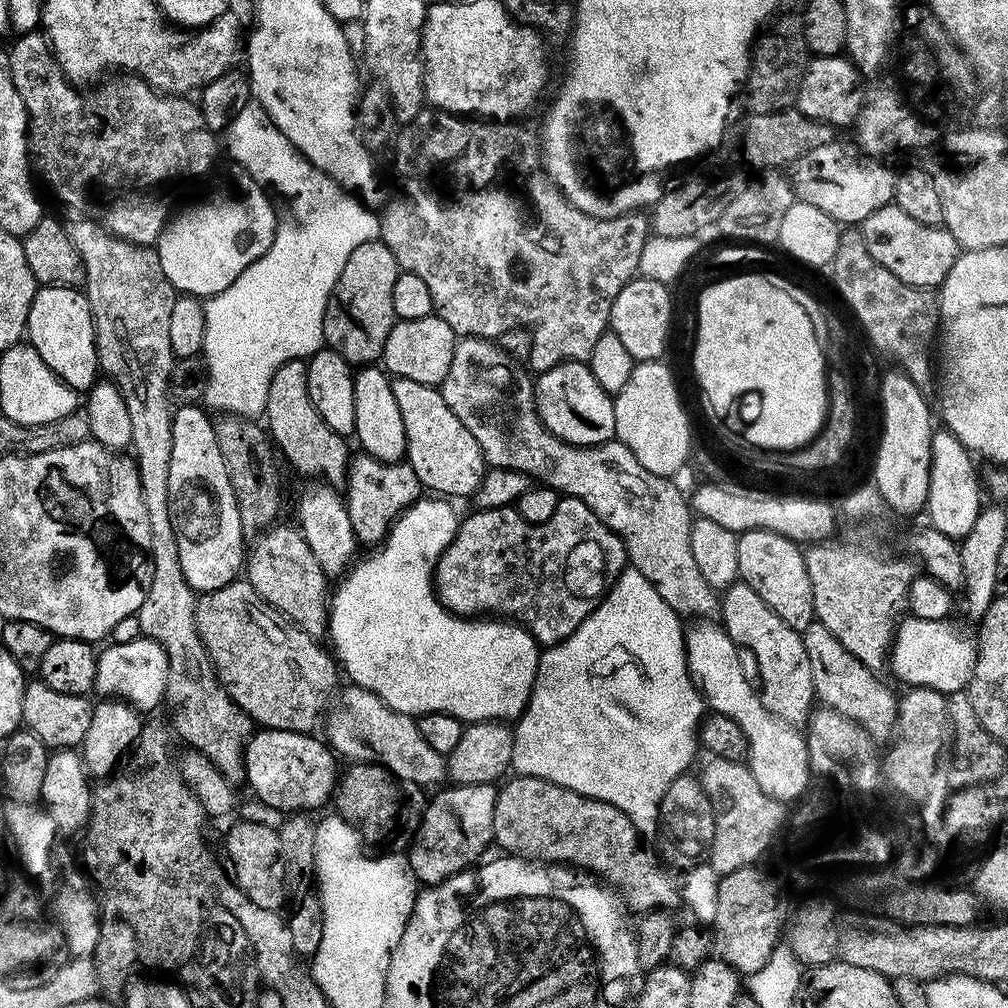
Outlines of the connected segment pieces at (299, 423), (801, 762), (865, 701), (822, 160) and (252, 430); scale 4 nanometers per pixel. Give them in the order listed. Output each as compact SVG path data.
M302 360L286 362L270 382L270 390L266 394L266 406L263 415L268 416L267 431L274 441L275 447L292 463L296 472L304 476L325 476L332 486L343 485L350 463L349 441L345 437L334 434L322 422L318 410L314 410L314 402L308 397L306 374L308 365Z
M699 621L685 631L684 649L687 654L688 674L704 697L705 703L717 715L730 717L738 723L745 734L748 742L746 758L758 786L783 804L790 804L790 801L798 797L801 799L806 794L804 792L810 778L812 779L808 741L799 729L782 723L766 710L757 689L753 683L752 686L750 684L740 658L741 651L727 632L717 623Z
M814 622L809 626L807 632L803 633L804 645L806 646L806 658L810 658L810 674L814 677L814 690L816 699L823 707L833 708L838 714L850 718L861 728L866 730L866 734L877 742L883 740L891 741L898 725L898 696L892 693L882 681L877 673L871 668L864 667L864 664L857 660L852 653L848 653L834 636L819 622Z
M817 143L805 156L800 156L791 165L790 181L795 199L801 204L818 206L822 214L834 218L841 226L860 226L868 215L889 203L892 184L888 172L877 157L860 151L855 143Z
M224 414L219 419L213 423L212 430L218 442L218 451L222 453L222 463L226 466L226 478L230 478L230 486L238 504L238 518L245 533L259 534L273 527L277 519L276 511L280 508L276 464L272 461L274 448L269 433L261 425L260 429L252 418Z

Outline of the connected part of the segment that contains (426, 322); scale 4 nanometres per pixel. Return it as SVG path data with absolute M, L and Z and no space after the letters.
M435 314L413 320L397 319L386 338L382 368L393 377L408 378L410 382L422 382L439 386L450 368L450 358L454 356L458 337L454 329L446 326L442 318Z

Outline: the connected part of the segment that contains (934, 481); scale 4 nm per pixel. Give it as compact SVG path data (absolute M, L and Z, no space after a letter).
M945 428L937 429L931 438L930 490L926 505L931 527L948 537L961 540L970 532L982 507L973 457L963 443Z

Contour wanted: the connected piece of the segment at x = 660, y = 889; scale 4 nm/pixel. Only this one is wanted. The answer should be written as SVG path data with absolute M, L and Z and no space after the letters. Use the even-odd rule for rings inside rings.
M513 775L511 779L504 789L501 787L497 791L495 813L492 816L495 843L501 844L505 853L533 862L543 862L548 866L563 865L565 860L572 866L596 872L606 878L605 881L613 889L623 893L629 909L637 908L637 913L640 914L659 908L672 910L676 903L681 903L682 892L677 881L675 884L673 876L662 864L657 852L649 845L651 843L638 831L628 815L609 803L590 799L574 790L566 790L554 782L518 775Z

